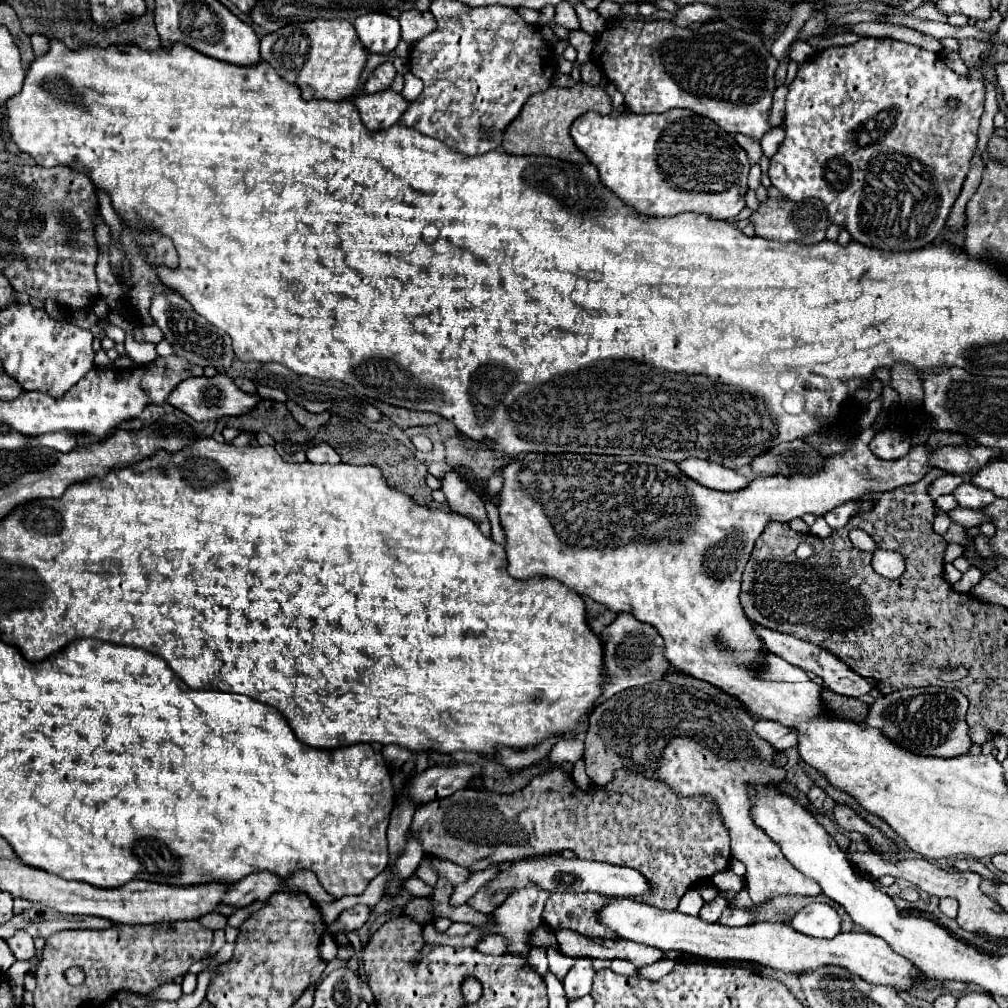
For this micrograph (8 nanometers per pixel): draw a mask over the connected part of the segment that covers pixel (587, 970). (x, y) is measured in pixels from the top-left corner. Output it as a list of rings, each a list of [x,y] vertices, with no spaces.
[[[575,957],[575,965],[569,969],[569,973],[563,979],[563,987],[569,1001],[575,1001],[591,991],[593,983],[593,961],[589,957]]]

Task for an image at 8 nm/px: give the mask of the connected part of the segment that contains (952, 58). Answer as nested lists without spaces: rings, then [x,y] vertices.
[[[941,53],[941,55],[943,55],[943,61],[945,61],[955,73],[959,73],[961,77],[971,77],[969,69],[961,63],[961,57],[959,57],[957,53]]]

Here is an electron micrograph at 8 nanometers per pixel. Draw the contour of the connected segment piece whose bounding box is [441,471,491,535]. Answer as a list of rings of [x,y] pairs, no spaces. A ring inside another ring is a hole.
[[[447,471],[443,475],[441,491],[445,493],[451,511],[461,513],[461,515],[473,519],[475,523],[479,523],[481,531],[485,535],[491,533],[489,519],[487,519],[487,513],[483,509],[483,501],[481,499],[471,499],[471,487],[459,477],[457,471]]]

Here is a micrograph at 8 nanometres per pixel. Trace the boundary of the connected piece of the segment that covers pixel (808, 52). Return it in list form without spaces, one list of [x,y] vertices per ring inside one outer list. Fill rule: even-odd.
[[[795,39],[795,49],[789,51],[789,59],[795,61],[795,63],[803,63],[803,61],[811,59],[813,53],[815,53],[815,51],[807,45],[807,41],[803,41],[803,39]]]

